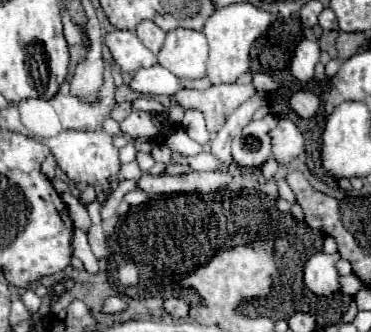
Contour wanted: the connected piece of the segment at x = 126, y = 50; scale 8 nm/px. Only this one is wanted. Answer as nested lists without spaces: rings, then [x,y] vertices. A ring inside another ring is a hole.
[[[111,31],[105,37],[105,45],[121,71],[133,73],[141,67],[151,67],[157,63],[157,55],[151,53],[133,31]]]

